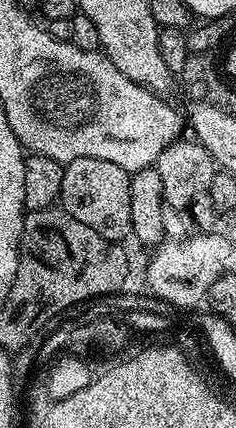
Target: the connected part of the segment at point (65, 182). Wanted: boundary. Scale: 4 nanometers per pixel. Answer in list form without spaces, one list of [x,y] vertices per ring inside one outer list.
[[[78,157],[64,164],[59,201],[66,213],[85,223],[85,227],[97,231],[97,235],[123,243],[126,242],[126,237],[132,236],[129,215],[130,182],[131,174],[117,167],[117,163],[109,163],[109,159]]]

